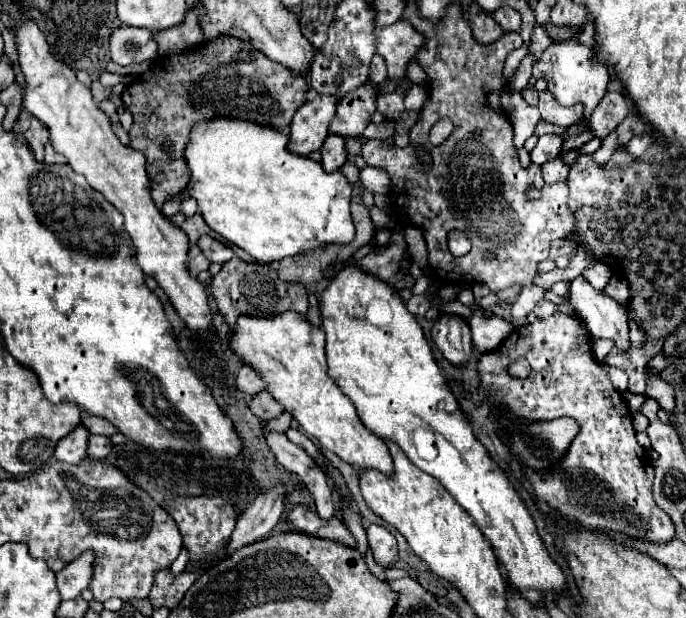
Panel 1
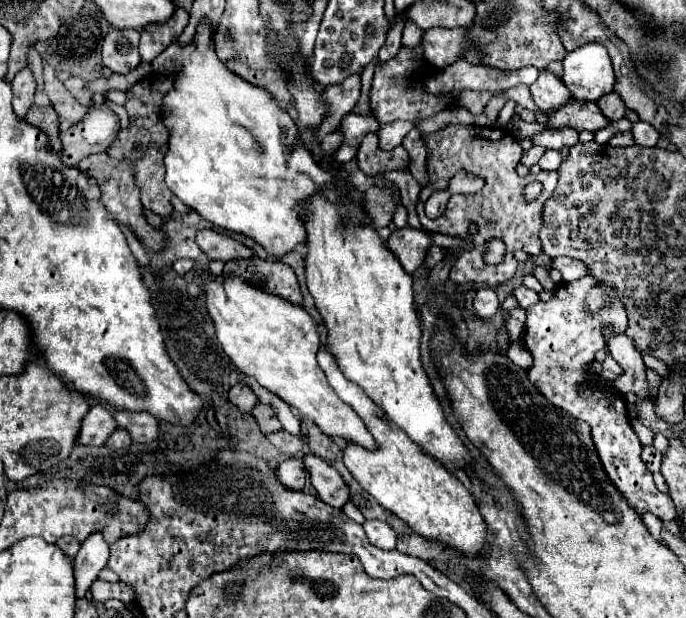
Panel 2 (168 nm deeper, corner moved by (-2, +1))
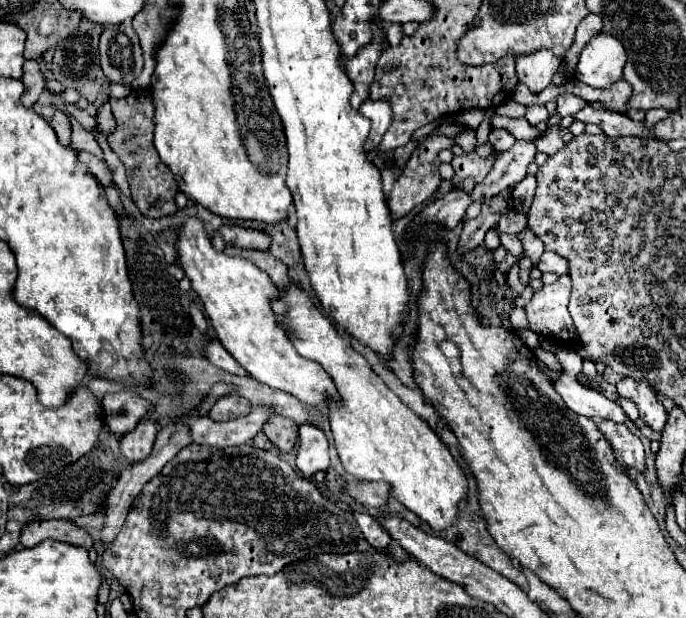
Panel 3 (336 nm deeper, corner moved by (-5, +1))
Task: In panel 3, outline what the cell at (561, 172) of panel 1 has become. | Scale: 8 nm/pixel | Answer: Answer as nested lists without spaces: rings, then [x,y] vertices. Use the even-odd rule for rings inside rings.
[[[553,125],[553,127],[547,127],[537,139],[535,139],[535,147],[541,151],[541,153],[547,153],[547,155],[553,155],[557,153],[561,147],[565,147],[567,139],[573,137],[569,133],[569,129],[563,129],[561,125]]]

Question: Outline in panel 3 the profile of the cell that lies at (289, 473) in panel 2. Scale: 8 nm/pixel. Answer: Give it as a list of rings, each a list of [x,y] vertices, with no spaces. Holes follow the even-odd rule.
[[[311,423],[299,425],[299,453],[295,463],[303,477],[313,477],[317,471],[329,467],[329,443],[319,427]]]

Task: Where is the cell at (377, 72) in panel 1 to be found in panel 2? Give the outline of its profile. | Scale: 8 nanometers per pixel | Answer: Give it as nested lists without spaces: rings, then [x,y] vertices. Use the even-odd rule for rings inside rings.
[[[398,17],[398,19],[394,21],[394,25],[390,27],[388,39],[386,39],[386,43],[382,45],[382,49],[380,49],[380,53],[378,53],[378,61],[380,61],[380,63],[390,61],[390,59],[400,51],[400,47],[402,47],[402,43],[400,43],[402,29],[404,29],[404,21],[402,21],[402,17]]]

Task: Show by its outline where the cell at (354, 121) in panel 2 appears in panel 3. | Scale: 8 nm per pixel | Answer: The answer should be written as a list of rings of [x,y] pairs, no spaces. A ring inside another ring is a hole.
[[[365,99],[359,107],[359,111],[371,119],[373,127],[369,133],[369,139],[365,143],[365,151],[375,151],[377,145],[381,143],[385,131],[389,129],[391,121],[393,121],[393,113],[391,113],[391,105],[389,101],[373,101],[373,99]]]

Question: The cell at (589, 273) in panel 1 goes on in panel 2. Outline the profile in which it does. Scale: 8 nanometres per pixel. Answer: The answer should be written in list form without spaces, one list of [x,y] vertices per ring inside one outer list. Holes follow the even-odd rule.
[[[554,257],[552,259],[552,267],[562,273],[564,281],[578,281],[578,279],[590,275],[586,265],[582,265],[582,261],[570,259],[570,257]]]

